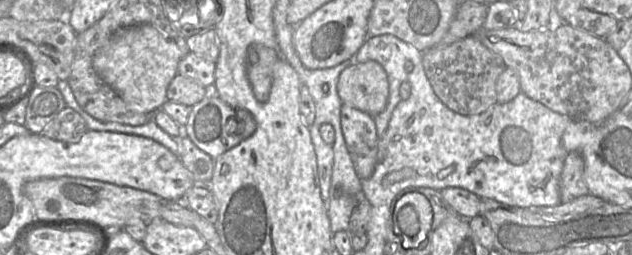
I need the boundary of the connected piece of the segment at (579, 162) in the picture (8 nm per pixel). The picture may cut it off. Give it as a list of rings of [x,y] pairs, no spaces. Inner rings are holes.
[[[570,152],[564,160],[560,176],[560,197],[562,202],[571,201],[589,194],[583,180],[584,161],[577,152]]]

